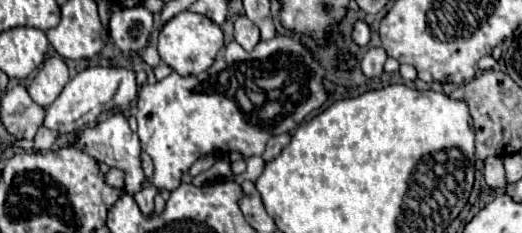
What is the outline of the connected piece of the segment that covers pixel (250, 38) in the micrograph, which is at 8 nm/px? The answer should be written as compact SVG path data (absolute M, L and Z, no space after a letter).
M237 16L237 20L235 20L235 40L247 52L251 52L255 48L255 44L261 40L259 38L259 28L247 16Z

